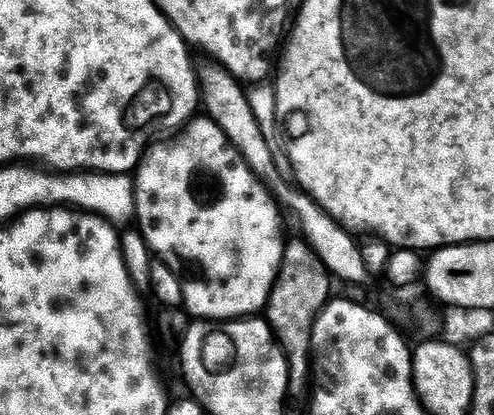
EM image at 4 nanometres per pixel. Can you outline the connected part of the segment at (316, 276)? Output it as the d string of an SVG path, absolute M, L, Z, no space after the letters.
M290 238L285 245L283 261L277 274L277 280L269 294L267 308L267 322L277 336L277 344L285 353L289 363L289 394L288 398L301 399L311 391L311 356L313 353L313 330L315 321L320 317L325 306L331 301L329 290L334 280L323 261L311 249L311 245L304 238Z

